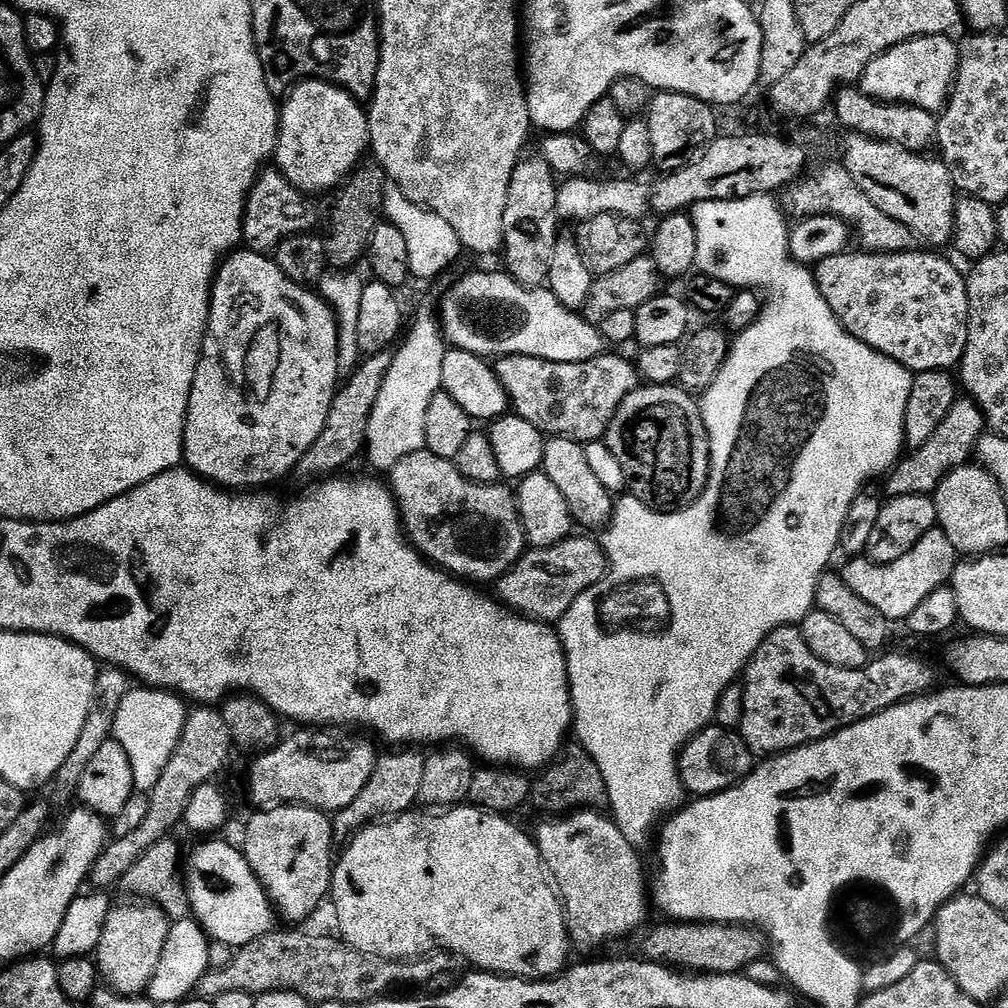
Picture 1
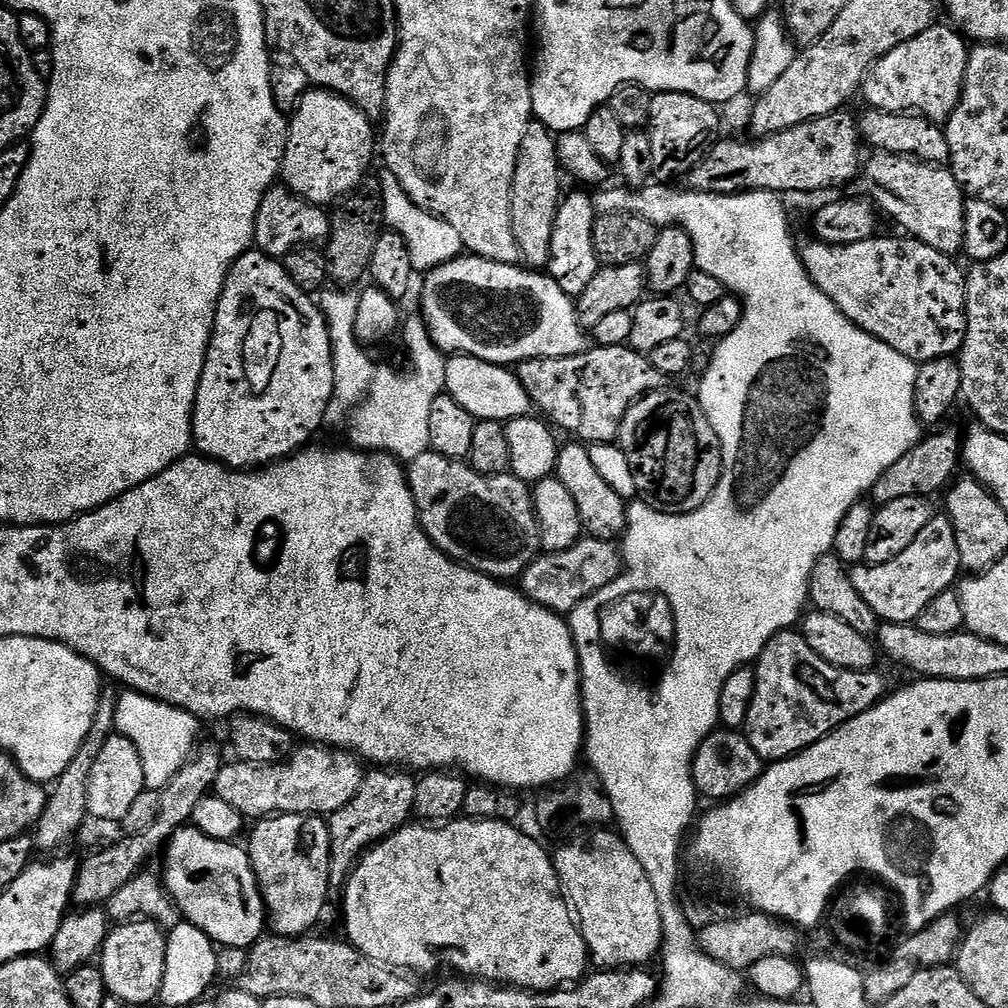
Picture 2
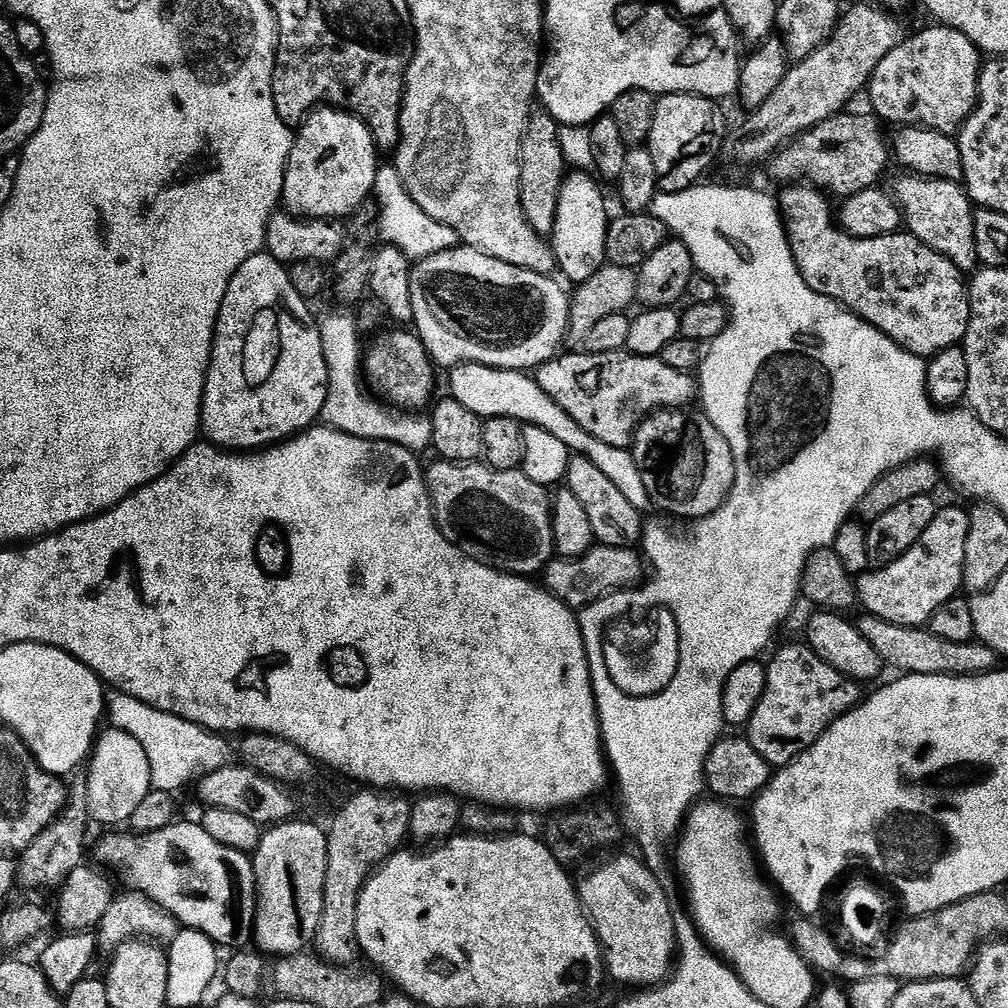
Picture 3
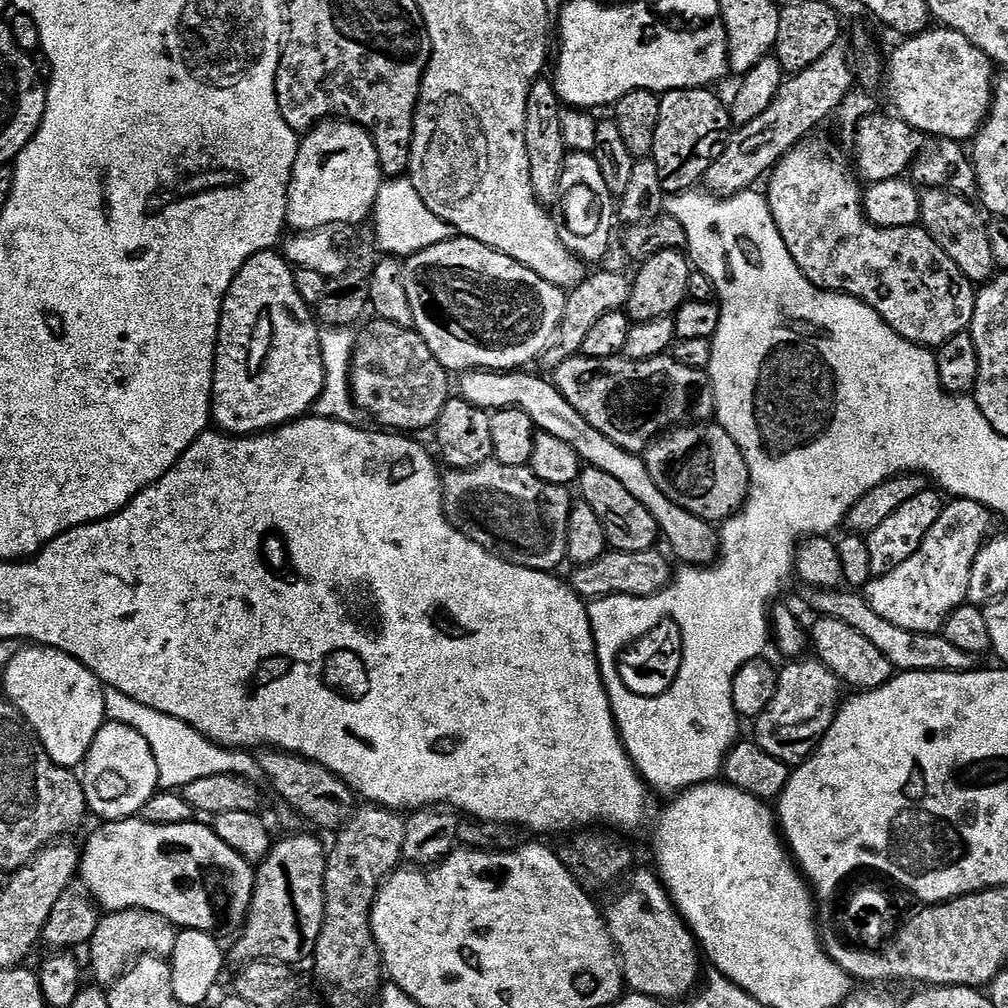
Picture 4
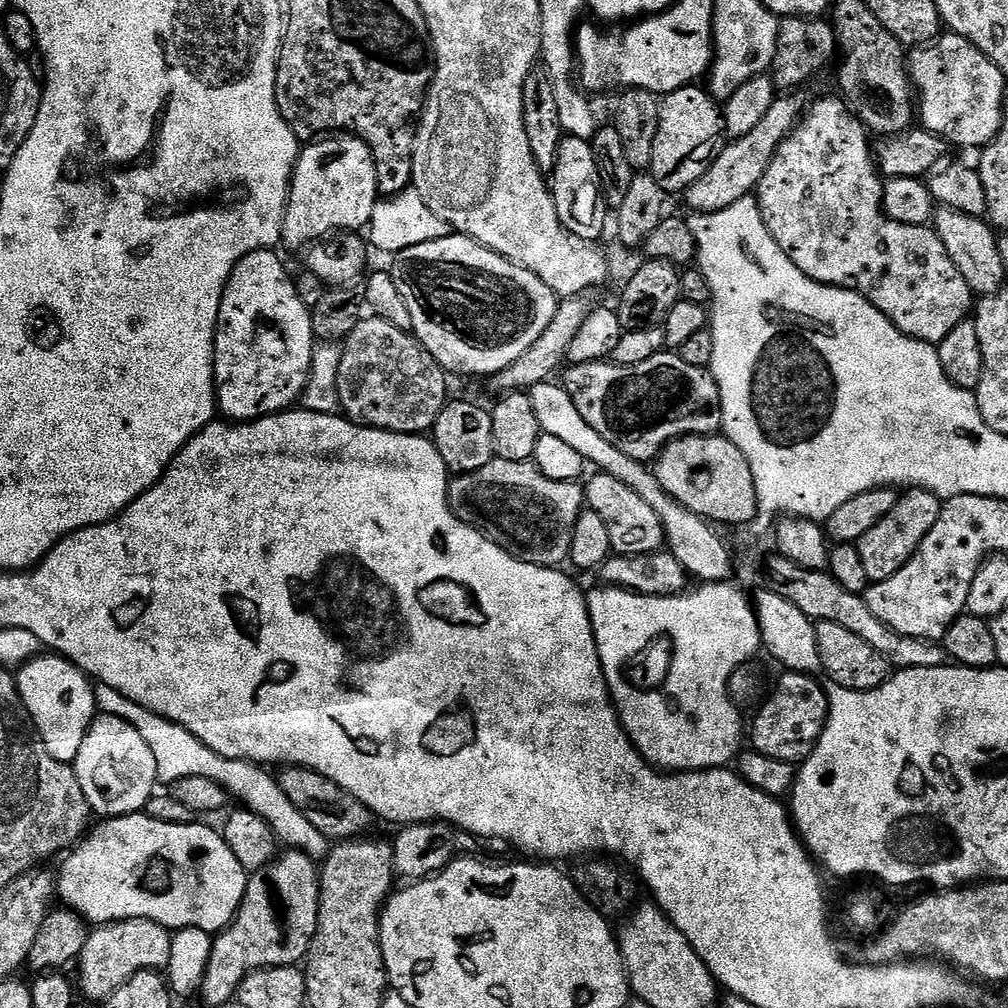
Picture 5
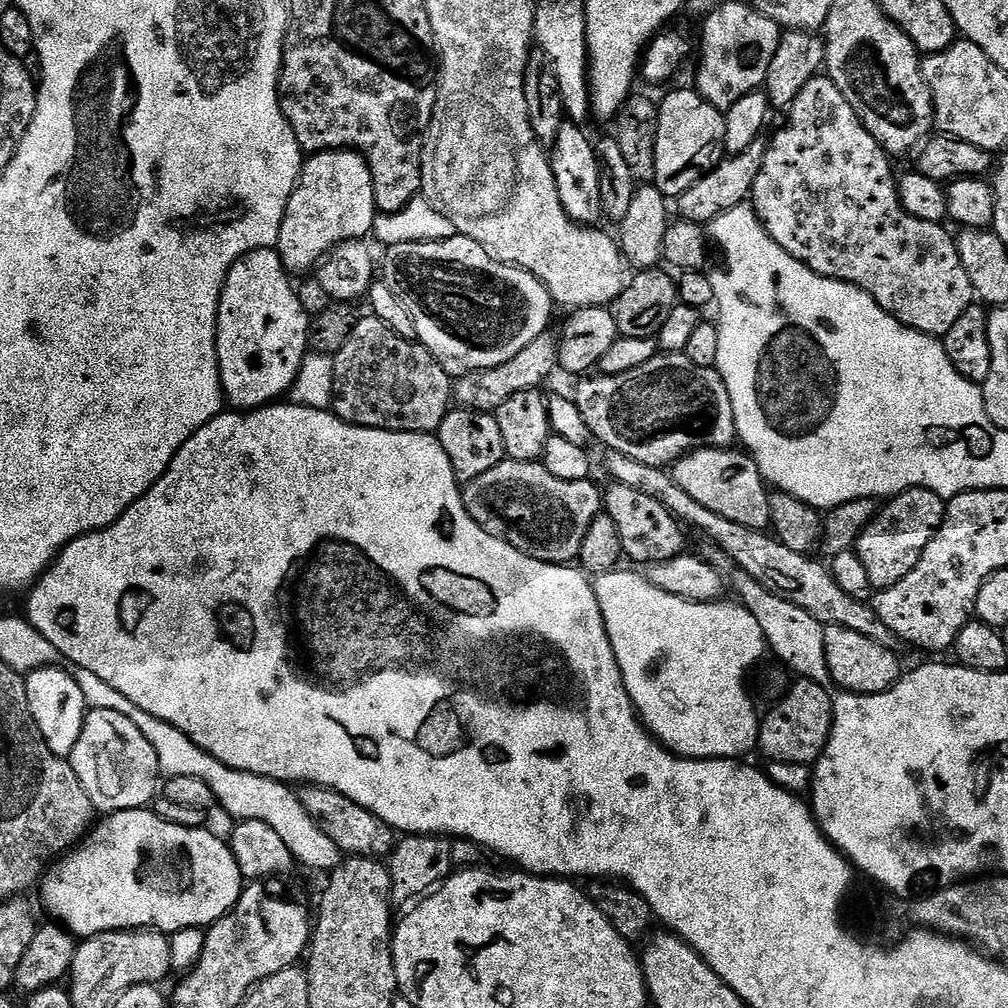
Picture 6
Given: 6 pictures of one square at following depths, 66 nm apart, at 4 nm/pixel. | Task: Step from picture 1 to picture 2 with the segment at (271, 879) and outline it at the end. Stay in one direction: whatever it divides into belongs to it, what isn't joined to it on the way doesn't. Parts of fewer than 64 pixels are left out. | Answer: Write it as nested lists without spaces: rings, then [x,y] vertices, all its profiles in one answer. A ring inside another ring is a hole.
[[[286,814],[285,816],[269,816],[255,821],[252,837],[246,843],[248,863],[256,875],[260,886],[262,908],[266,920],[272,923],[271,931],[277,936],[303,936],[311,933],[312,928],[320,920],[324,912],[324,903],[328,900],[330,885],[328,876],[332,872],[332,843],[327,823],[319,816],[303,816],[302,814]]]

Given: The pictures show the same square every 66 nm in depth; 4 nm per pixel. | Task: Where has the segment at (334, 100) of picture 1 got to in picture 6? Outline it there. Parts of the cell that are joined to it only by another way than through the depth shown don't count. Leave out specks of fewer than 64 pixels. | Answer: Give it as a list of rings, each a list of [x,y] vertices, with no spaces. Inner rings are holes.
[[[355,150],[317,152],[309,155],[304,161],[303,168],[300,169],[300,181],[296,183],[296,189],[286,206],[275,251],[279,252],[280,261],[284,263],[284,268],[290,274],[311,273],[320,261],[342,242],[365,239],[375,229],[377,215],[374,182],[370,174],[370,166],[364,161],[363,156]]]

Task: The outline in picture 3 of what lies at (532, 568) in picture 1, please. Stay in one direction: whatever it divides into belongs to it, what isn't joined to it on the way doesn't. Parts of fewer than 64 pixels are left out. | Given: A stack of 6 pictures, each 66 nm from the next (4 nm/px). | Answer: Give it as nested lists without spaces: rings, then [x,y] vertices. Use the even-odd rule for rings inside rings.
[[[597,543],[589,552],[578,558],[553,558],[544,568],[542,584],[550,595],[557,596],[569,608],[583,610],[595,600],[600,600],[612,592],[623,592],[637,587],[645,576],[646,561],[635,547],[619,548]]]

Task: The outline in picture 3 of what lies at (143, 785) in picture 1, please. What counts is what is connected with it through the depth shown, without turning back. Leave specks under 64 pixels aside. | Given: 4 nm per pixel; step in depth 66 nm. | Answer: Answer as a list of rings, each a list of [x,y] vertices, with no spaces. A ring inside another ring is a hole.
[[[109,691],[106,696],[106,720],[109,725],[136,739],[150,758],[150,782],[157,792],[179,793],[183,784],[191,785],[201,776],[237,763],[238,752],[227,735],[208,729],[181,716],[160,712],[124,692]]]

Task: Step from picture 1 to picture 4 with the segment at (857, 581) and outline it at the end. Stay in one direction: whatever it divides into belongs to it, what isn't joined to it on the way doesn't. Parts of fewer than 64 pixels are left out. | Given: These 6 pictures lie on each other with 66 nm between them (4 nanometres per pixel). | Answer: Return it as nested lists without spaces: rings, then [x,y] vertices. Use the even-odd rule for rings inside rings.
[[[949,499],[916,553],[902,566],[869,580],[863,588],[870,610],[886,618],[886,622],[902,626],[902,630],[939,633],[948,615],[967,601],[972,562],[981,544],[993,535],[992,520],[993,513],[978,502]]]

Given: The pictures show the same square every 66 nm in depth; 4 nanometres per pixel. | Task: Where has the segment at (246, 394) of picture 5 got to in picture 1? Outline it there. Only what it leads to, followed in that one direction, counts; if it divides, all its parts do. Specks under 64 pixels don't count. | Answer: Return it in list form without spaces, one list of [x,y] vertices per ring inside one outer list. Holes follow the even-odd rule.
[[[251,250],[233,251],[223,257],[212,281],[212,301],[208,307],[208,333],[204,336],[204,348],[200,351],[198,370],[194,374],[194,386],[190,390],[190,406],[184,423],[184,459],[183,463],[197,476],[225,490],[264,490],[267,484],[276,484],[283,476],[299,469],[302,458],[318,442],[322,426],[332,409],[332,400],[336,397],[341,383],[342,365],[340,362],[340,326],[336,323],[336,313],[326,303],[323,295],[314,293],[303,284],[295,284],[276,265],[275,259]]]

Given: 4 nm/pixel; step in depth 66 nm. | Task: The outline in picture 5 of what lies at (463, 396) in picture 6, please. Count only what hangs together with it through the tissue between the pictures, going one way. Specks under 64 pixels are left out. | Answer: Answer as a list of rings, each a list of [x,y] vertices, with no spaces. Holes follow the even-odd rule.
[[[587,295],[569,296],[557,303],[554,318],[550,318],[550,326],[546,326],[542,338],[538,338],[538,342],[534,342],[534,346],[530,346],[530,350],[526,350],[522,358],[518,358],[513,364],[491,377],[490,384],[497,388],[497,393],[507,394],[517,390],[531,390],[540,383],[551,381],[555,377],[555,372],[559,373],[565,367],[570,346],[574,338],[578,338],[578,330],[581,329],[582,322],[586,322],[586,318],[592,313],[594,304],[588,299]]]

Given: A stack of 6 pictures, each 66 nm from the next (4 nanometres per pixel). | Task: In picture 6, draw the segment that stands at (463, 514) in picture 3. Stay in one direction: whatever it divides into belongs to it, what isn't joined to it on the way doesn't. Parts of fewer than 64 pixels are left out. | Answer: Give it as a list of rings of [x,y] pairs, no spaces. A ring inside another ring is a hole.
[[[505,458],[498,466],[486,470],[486,474],[467,481],[463,485],[462,495],[470,518],[474,518],[474,522],[478,522],[482,530],[547,564],[571,565],[580,555],[582,538],[586,538],[586,532],[590,530],[594,518],[602,512],[602,492],[601,489],[596,489],[594,481],[595,479],[589,478],[566,482],[566,478],[554,478],[554,474],[550,474],[543,463]]]

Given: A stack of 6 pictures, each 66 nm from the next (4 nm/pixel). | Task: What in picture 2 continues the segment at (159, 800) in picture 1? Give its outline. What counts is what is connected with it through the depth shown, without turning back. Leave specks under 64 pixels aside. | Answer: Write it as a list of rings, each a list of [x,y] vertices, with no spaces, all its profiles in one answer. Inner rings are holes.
[[[208,744],[199,749],[193,755],[191,760],[188,760],[172,778],[166,787],[159,789],[160,801],[158,802],[158,814],[156,820],[141,832],[133,832],[127,838],[129,840],[120,840],[117,844],[112,844],[109,848],[100,848],[97,852],[92,852],[83,861],[79,861],[76,870],[76,881],[72,887],[71,903],[76,906],[104,906],[107,905],[110,898],[114,898],[114,894],[118,894],[118,890],[122,890],[122,886],[126,886],[126,882],[130,882],[130,878],[134,878],[145,867],[144,864],[148,860],[148,856],[152,856],[161,851],[171,840],[172,835],[179,828],[185,827],[191,821],[194,812],[194,806],[202,800],[204,796],[209,795],[210,789],[216,781],[218,770],[222,767],[222,759],[220,760],[220,752],[214,745]]]

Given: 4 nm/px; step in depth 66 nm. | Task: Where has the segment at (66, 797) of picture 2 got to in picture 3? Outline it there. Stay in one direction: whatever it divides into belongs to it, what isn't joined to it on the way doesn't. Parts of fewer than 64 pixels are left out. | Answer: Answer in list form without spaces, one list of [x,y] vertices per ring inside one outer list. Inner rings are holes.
[[[76,774],[70,780],[70,792],[68,803],[64,805],[59,818],[46,826],[34,842],[24,847],[18,856],[18,880],[21,885],[28,888],[52,888],[59,889],[64,879],[74,870],[74,866],[85,863],[84,839],[88,836],[88,777],[84,774]]]

